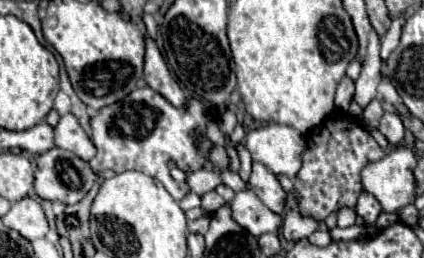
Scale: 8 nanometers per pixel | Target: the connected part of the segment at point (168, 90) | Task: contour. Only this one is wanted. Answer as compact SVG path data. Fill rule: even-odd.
M146 35L146 55L144 55L144 79L146 83L160 93L166 101L170 101L172 105L176 105L176 109L184 109L186 101L188 101L184 91L180 87L177 79L173 77L156 43L150 39L150 35Z

